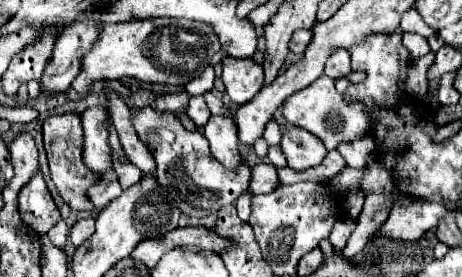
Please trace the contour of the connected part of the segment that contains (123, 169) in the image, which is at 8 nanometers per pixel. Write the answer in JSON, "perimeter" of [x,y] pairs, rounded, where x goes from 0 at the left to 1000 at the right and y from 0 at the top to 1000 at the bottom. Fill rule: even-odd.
{"perimeter":[[[245,455],[236,462],[236,498],[240,498],[240,527],[245,527],[245,606],[249,606],[253,635],[258,635],[262,679],[275,686],[275,671],[288,671],[310,628],[301,628],[301,606],[297,599],[284,599],[284,585],[271,570]]]}

